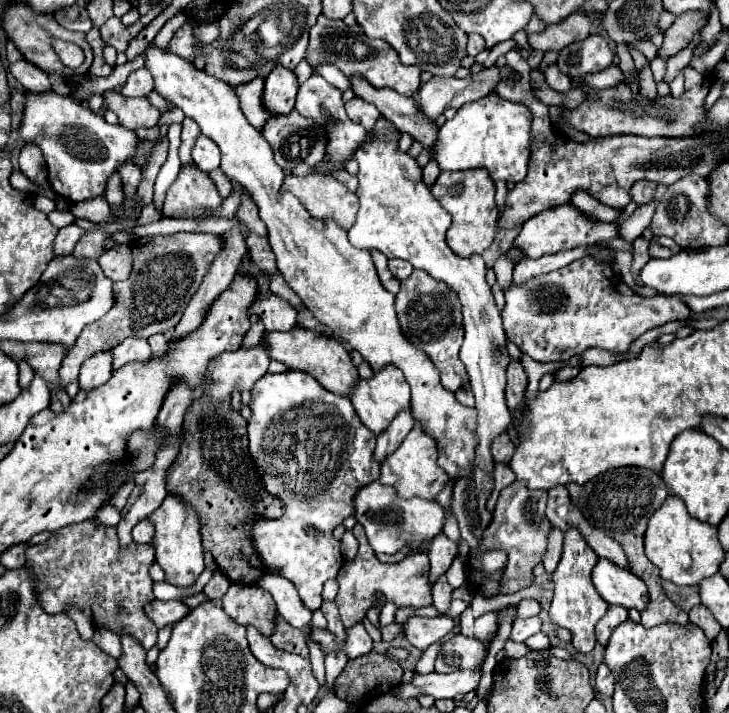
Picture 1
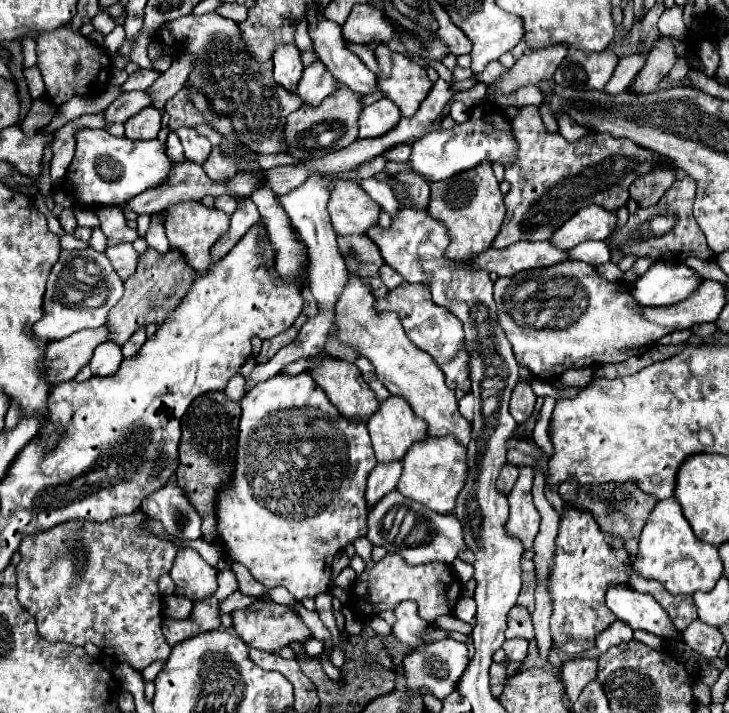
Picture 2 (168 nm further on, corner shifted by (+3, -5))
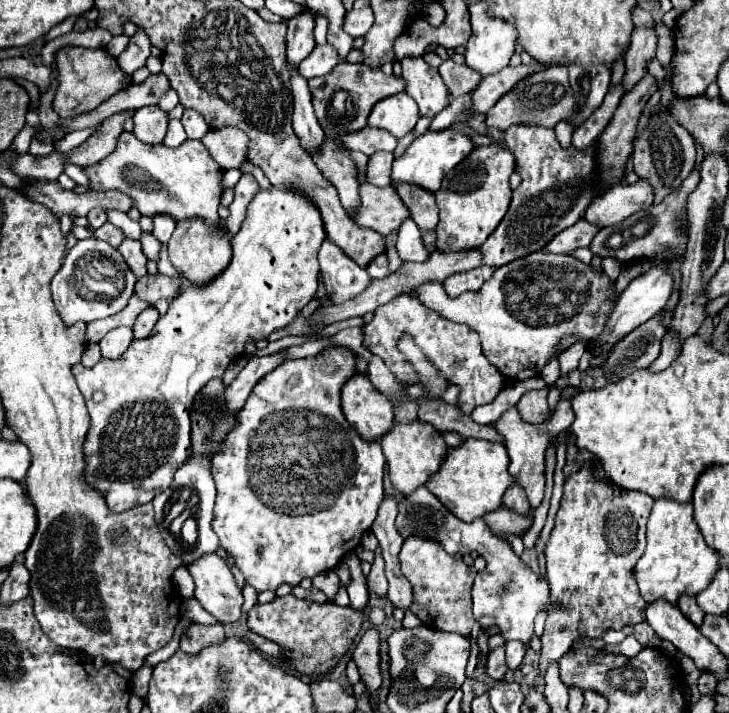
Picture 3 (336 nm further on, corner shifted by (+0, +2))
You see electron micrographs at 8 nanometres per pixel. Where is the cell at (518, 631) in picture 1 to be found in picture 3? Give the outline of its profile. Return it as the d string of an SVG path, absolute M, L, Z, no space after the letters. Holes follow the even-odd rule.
M507 642L505 652L507 652L507 668L517 670L521 666L521 662L523 662L525 646L521 646L521 642Z

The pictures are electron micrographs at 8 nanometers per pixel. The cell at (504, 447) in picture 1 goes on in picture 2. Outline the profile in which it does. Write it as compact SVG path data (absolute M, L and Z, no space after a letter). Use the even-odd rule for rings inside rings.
M506 463L506 467L502 469L502 473L500 473L500 477L498 477L498 483L496 483L498 491L504 493L504 495L508 495L508 493L512 491L516 479L518 479L518 467Z

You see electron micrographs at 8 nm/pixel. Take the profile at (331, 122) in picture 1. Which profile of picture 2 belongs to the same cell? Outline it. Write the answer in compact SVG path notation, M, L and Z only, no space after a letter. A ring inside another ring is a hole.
M316 61L312 65L308 65L298 81L298 95L302 97L302 101L306 105L320 105L322 99L326 99L330 93L334 93L336 89L336 79L332 77L332 73L322 65L322 61Z

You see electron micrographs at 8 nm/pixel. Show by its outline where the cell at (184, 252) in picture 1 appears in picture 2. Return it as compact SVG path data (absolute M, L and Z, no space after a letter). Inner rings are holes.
M148 249L140 257L136 273L124 283L124 287L126 287L124 297L108 313L108 325L112 329L110 339L118 341L118 345L122 345L124 341L130 339L134 329L146 327L148 323L162 325L162 321L178 307L180 299L188 293L194 279L196 279L194 269L190 269L182 261L180 253L170 251L164 257L158 257L158 253L154 253L154 249Z

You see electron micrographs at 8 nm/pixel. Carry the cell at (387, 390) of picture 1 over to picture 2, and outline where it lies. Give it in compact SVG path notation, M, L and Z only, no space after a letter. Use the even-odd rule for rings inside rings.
M392 395L390 399L386 399L378 413L374 413L368 419L368 431L372 437L372 445L376 451L376 459L378 463L392 463L392 461L402 461L406 455L406 449L410 449L414 443L424 441L428 437L428 429L426 429L426 421L422 421L420 417L414 415L414 411L410 409L410 405L406 403L404 397Z

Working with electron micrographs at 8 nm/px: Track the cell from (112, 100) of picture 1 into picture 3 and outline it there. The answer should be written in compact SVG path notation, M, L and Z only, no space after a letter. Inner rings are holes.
M145 106L135 110L133 134L147 144L161 144L167 132L167 112L159 106Z

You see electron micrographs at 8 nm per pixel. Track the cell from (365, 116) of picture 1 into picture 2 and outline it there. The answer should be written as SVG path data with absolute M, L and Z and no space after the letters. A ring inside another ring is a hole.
M384 97L374 105L364 107L360 115L360 137L382 137L392 131L400 119L400 109L388 97Z

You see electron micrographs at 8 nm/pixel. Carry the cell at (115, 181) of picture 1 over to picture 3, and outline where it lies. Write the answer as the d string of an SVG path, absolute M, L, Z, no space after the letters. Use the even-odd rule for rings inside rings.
M107 222L107 224L103 224L103 226L95 232L95 238L101 238L101 240L113 244L113 248L119 248L119 244L125 240L125 234L123 234L121 228L117 228L117 226L113 226L113 224Z

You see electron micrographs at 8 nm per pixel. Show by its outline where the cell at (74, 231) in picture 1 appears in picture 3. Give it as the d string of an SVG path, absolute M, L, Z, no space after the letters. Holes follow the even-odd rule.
M93 208L93 210L87 214L87 220L89 220L89 228L91 228L91 230L101 228L101 226L107 222L107 218L105 218L105 208Z

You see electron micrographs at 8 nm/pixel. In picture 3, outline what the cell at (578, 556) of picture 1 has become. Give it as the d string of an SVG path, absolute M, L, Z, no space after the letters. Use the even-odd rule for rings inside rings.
M583 466L579 472L569 476L563 486L563 498L561 508L555 516L555 526L551 530L551 540L545 548L547 558L547 582L551 590L553 602L557 606L549 612L545 630L541 634L541 674L545 674L545 668L549 662L559 660L563 654L567 654L575 642L583 640L599 640L609 628L623 628L633 626L643 620L643 608L645 600L639 594L637 582L633 578L633 566L641 558L645 550L645 524L653 506L653 498L649 494L641 492L625 492L623 496L615 494L609 486L599 482L593 476L591 466Z

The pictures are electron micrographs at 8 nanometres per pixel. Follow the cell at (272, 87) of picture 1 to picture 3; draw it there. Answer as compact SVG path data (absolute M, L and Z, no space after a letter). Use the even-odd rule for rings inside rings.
M309 10L287 22L287 64L297 66L315 48L313 24L315 16Z

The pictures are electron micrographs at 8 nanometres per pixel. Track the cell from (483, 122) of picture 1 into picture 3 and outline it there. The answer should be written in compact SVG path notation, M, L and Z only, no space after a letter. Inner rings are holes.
M445 128L439 132L427 130L423 136L415 138L411 142L411 146L405 150L405 154L401 158L397 158L393 162L393 174L391 180L393 182L407 182L407 184L417 184L429 192L437 192L441 186L443 176L453 170L461 160L465 160L471 152L473 152L475 144L471 140L471 136L453 130L453 128Z

